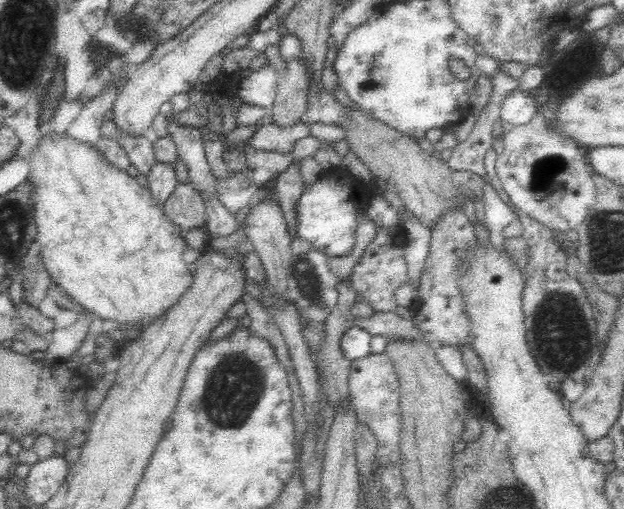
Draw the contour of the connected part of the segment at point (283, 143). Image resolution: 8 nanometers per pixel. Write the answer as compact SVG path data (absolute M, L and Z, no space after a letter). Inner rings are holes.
M298 122L288 129L268 124L260 125L246 143L256 150L290 152L296 141L308 136L310 136L310 125L304 122Z

